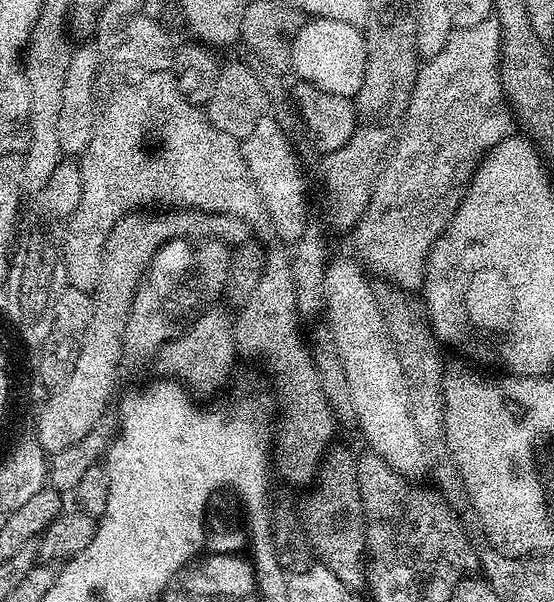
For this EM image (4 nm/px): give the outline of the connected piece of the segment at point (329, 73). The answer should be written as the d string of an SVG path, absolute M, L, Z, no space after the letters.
M312 17L297 31L292 39L292 65L296 79L312 83L326 93L338 93L352 99L362 85L366 73L366 45L361 28L337 19Z

